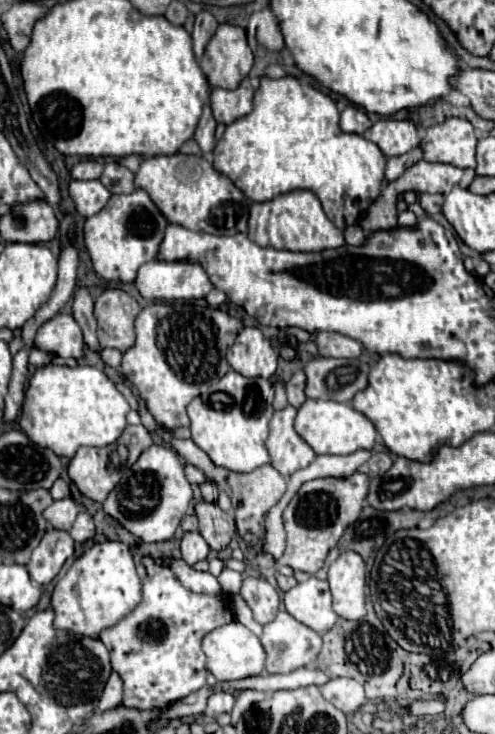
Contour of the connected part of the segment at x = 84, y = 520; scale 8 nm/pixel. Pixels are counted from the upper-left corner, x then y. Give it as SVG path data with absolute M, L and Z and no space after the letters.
M80 511L72 529L70 529L70 537L78 543L84 543L84 541L90 541L94 537L94 521L92 517L86 513L86 511Z

